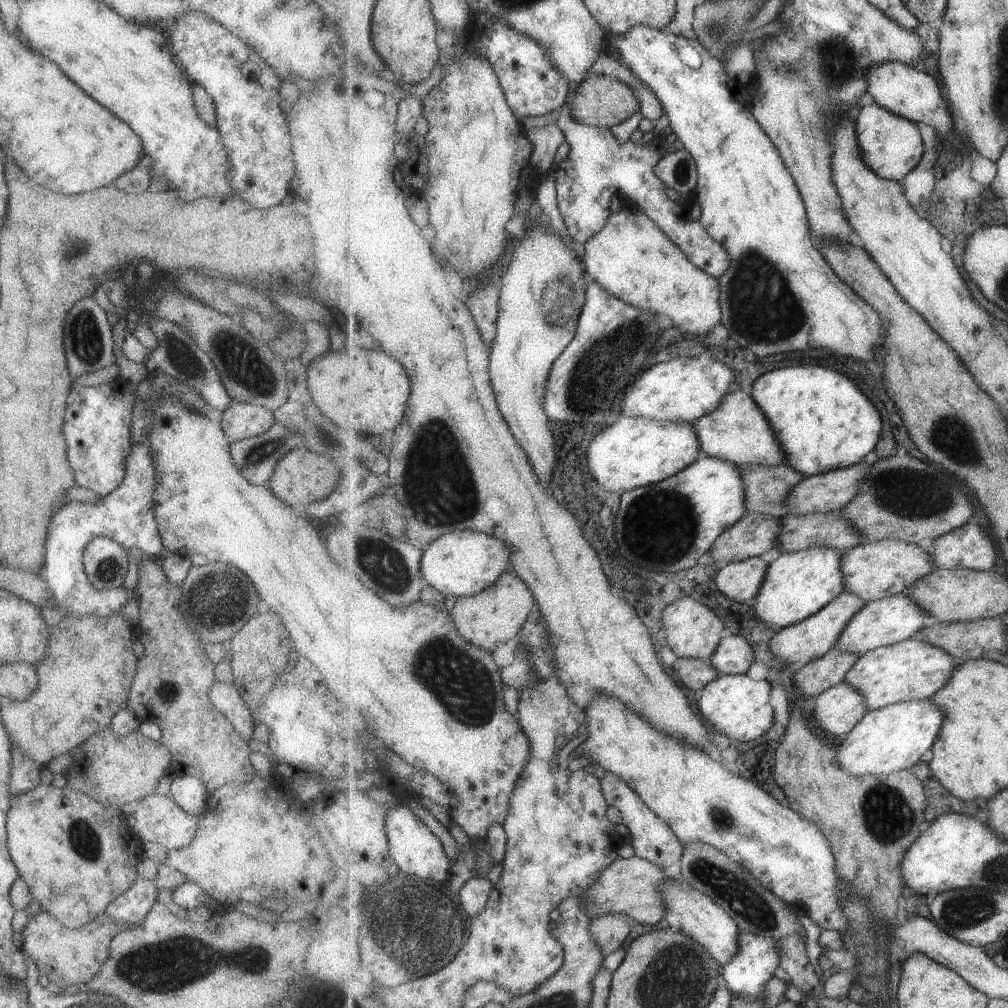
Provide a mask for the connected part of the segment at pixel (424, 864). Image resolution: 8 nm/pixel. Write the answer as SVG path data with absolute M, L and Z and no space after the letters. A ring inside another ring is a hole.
M394 806L387 814L387 836L389 836L389 852L401 870L401 875L411 874L415 878L431 882L447 883L451 877L452 864L447 856L444 844L428 824L415 816L411 808Z

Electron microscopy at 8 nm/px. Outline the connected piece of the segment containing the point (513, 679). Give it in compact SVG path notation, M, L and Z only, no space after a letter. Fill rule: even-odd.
M518 643L514 650L514 661L502 668L504 684L513 688L533 688L541 682L541 676L531 660L531 652L527 646Z

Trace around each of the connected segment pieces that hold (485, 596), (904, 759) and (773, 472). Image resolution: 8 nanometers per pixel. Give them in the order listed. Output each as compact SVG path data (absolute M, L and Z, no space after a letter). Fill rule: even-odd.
M510 569L509 572L502 574L493 586L485 588L483 592L473 596L458 597L451 615L457 630L465 640L477 644L479 648L485 648L487 652L493 652L501 644L507 644L511 638L519 634L525 620L536 608L537 600L532 589L515 570Z
M931 700L898 702L869 711L865 718L838 744L837 764L857 776L888 775L909 770L937 742L945 722L945 712Z
M785 463L769 467L741 465L740 469L741 476L745 474L749 513L763 513L780 518L789 515L787 496L801 480L805 480L805 474Z

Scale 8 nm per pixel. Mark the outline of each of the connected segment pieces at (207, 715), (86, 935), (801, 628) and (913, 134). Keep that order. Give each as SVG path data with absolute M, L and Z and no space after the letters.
M136 554L138 583L134 590L138 606L139 640L143 645L143 654L138 658L136 672L131 686L127 708L137 708L141 704L147 710L148 717L156 722L161 731L160 742L171 755L169 771L172 775L189 775L199 778L205 788L215 792L221 786L245 784L254 777L255 771L249 760L251 750L247 741L243 740L233 725L215 708L207 696L214 682L214 664L207 660L203 652L204 645L199 642L197 634L183 622L183 615L178 609L179 585L171 584L160 566L152 556Z
M40 909L34 916L28 917L25 928L20 932L23 935L21 950L29 956L38 974L45 974L55 984L51 990L66 992L80 988L81 982L89 980L101 964L105 964L111 939L127 928L131 927L126 921L113 920L103 912L81 928L68 929Z
M843 591L817 614L813 614L803 622L776 630L775 635L770 640L771 654L786 662L788 666L795 668L809 664L818 658L823 658L827 652L835 647L837 640L840 640L849 621L853 620L867 603L860 596Z
M874 103L863 106L855 115L857 140L864 152L865 164L881 176L889 180L900 181L912 170L915 170L925 154L925 142L919 126L912 120L899 116L887 108Z

